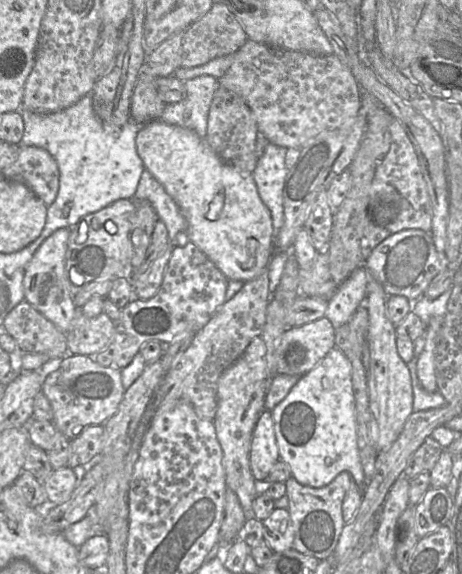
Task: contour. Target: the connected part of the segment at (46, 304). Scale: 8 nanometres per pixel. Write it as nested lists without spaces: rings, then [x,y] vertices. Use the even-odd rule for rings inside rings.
[[[60,228],[46,238],[26,265],[23,278],[25,300],[64,333],[80,310],[74,304],[64,273],[69,234],[69,228]]]

